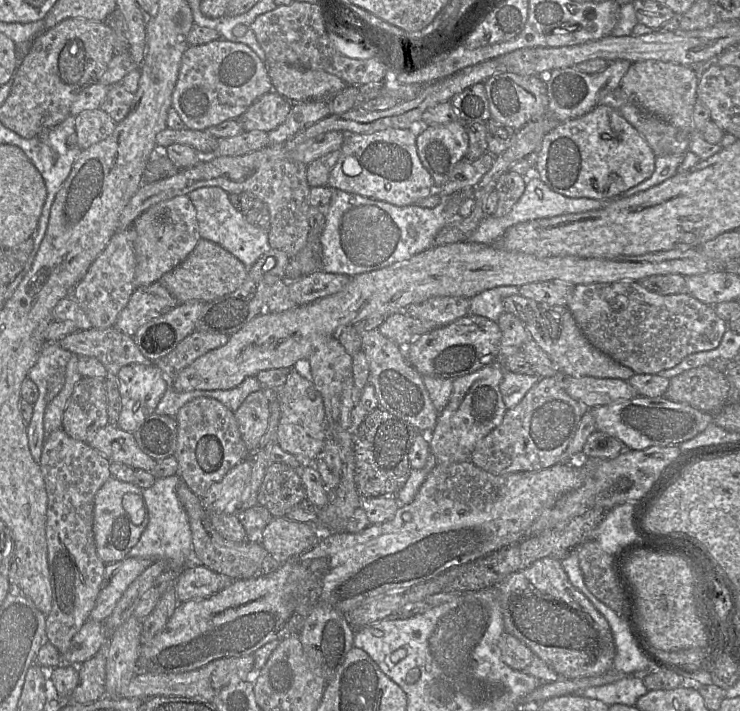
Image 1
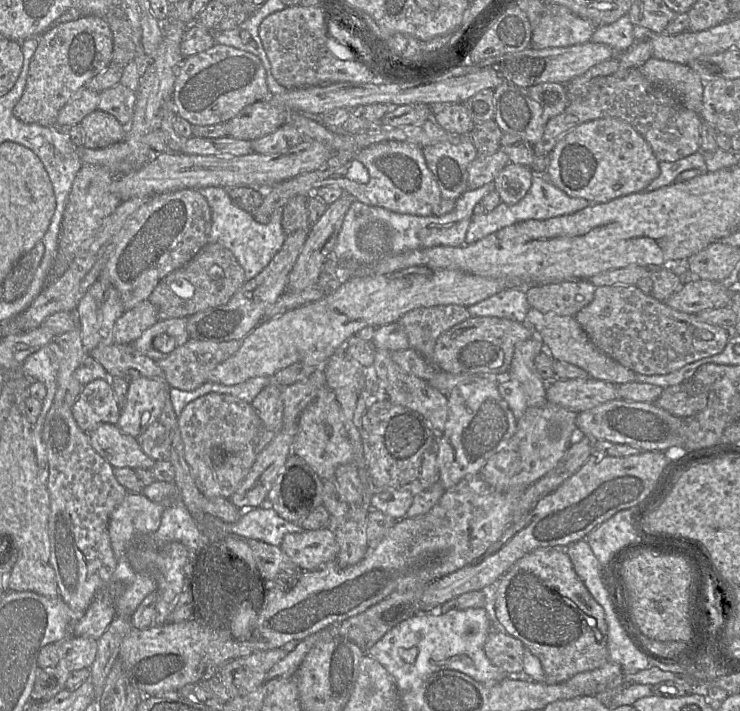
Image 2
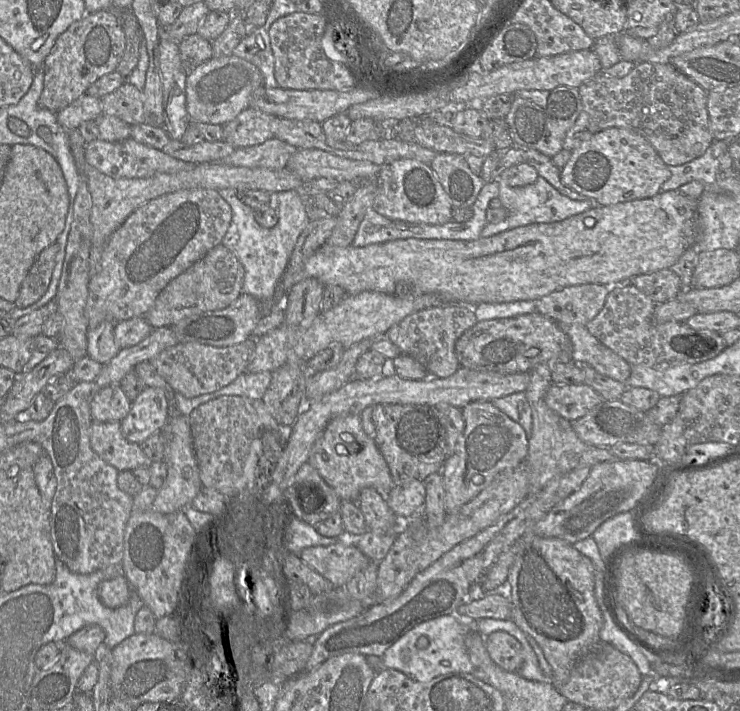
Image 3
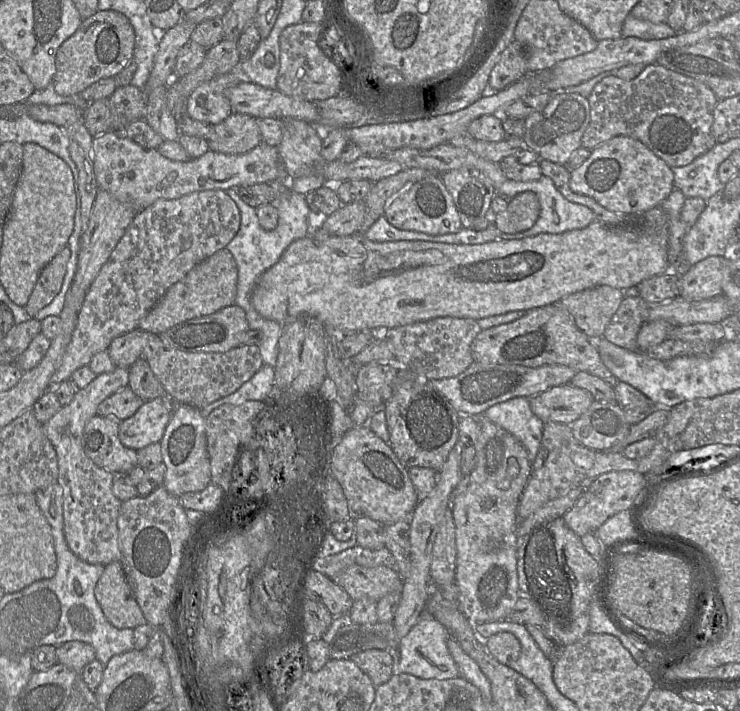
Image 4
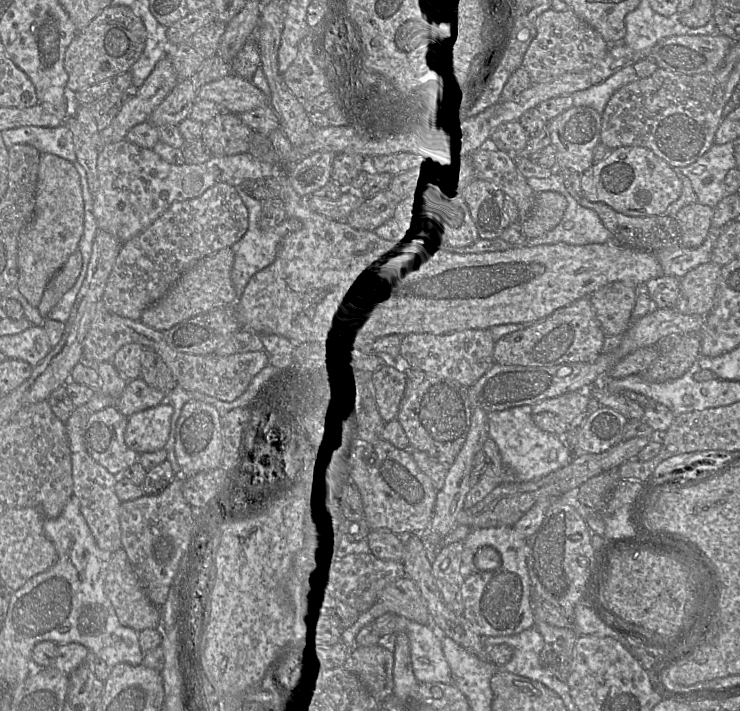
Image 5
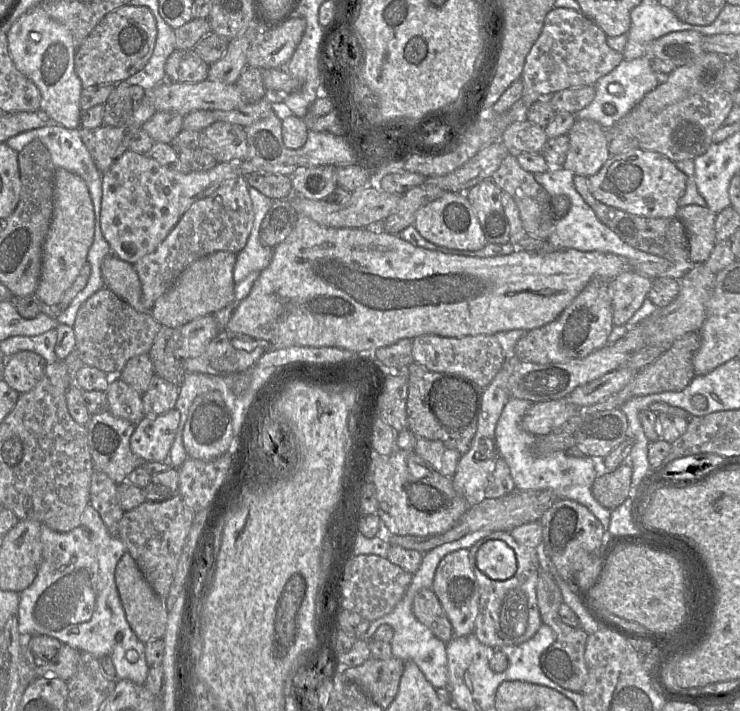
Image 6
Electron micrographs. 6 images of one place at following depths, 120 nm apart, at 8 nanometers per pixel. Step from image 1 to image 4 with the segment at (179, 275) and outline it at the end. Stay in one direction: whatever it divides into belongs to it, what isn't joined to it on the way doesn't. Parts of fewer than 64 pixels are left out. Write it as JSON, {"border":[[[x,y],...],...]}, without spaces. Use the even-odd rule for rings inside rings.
{"border":[[[227,248],[220,249],[173,284],[154,308],[140,320],[138,328],[161,335],[181,322],[213,314],[235,303],[237,282],[238,268],[233,255]]]}

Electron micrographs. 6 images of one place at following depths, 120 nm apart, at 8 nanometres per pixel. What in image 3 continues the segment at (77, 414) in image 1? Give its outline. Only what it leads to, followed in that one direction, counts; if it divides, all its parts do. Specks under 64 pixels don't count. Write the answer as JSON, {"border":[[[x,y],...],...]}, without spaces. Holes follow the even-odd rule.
{"border":[[[119,385],[102,388],[90,404],[92,422],[121,422],[128,415],[131,405]]]}

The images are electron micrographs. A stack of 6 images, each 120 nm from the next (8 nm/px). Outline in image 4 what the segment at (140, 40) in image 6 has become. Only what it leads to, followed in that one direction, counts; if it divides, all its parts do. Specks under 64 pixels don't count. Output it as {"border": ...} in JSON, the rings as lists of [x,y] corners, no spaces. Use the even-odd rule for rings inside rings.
{"border":[[[97,11],[82,20],[73,35],[58,48],[55,56],[56,72],[52,84],[62,96],[80,95],[100,79],[115,77],[133,59],[135,33],[129,19],[116,11]]]}

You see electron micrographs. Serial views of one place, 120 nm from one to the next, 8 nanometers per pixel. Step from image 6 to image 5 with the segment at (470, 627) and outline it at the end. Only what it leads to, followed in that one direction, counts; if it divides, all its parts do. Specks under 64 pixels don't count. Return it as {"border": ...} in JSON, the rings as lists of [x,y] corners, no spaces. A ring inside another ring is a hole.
{"border":[[[453,542],[442,548],[432,563],[435,583],[450,609],[463,615],[461,588],[463,577],[460,573],[462,542]]]}

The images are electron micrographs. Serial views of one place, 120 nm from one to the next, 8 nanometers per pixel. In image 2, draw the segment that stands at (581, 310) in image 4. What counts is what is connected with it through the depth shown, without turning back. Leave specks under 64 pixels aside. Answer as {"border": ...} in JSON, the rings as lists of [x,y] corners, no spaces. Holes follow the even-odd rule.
{"border":[[[589,280],[527,285],[525,294],[531,307],[546,313],[574,316],[594,298],[596,286]]]}

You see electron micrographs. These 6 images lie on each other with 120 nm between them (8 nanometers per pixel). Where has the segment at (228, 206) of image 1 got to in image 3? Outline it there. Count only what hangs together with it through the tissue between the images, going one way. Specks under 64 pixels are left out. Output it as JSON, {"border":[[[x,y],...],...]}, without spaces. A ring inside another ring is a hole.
{"border":[[[224,188],[218,191],[232,209],[232,220],[221,244],[237,257],[244,268],[243,293],[264,304],[273,303],[297,239],[311,221],[304,200],[295,189],[272,194],[271,207],[278,214],[278,222],[272,228],[264,228],[255,220],[254,210],[238,199],[236,190]]]}

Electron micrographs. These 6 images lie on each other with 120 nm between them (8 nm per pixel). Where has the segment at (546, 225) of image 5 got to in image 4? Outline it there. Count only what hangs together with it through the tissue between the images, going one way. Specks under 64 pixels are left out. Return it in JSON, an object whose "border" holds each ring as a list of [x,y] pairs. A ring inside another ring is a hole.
{"border":[[[526,191],[509,200],[507,209],[495,215],[494,224],[501,232],[514,234],[533,227],[539,214],[537,195],[532,191]]]}

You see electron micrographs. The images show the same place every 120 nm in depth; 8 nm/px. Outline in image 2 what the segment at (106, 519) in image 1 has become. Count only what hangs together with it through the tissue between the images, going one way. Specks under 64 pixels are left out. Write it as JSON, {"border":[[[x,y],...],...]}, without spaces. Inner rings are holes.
{"border":[[[128,492],[112,512],[108,531],[117,559],[125,554],[135,537],[147,537],[160,526],[165,503],[149,500],[143,493]]]}

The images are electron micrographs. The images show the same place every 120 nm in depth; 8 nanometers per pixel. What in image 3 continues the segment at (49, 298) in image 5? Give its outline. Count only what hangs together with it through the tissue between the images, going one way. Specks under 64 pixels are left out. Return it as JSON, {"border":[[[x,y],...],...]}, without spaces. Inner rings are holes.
{"border":[[[55,243],[39,253],[21,284],[18,298],[14,302],[16,307],[28,307],[45,294],[51,282],[58,251],[59,247]]]}

